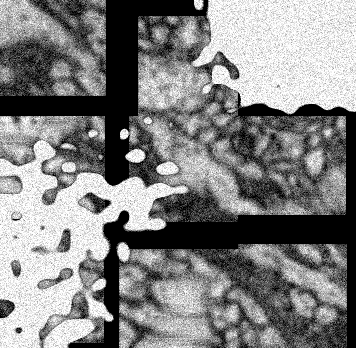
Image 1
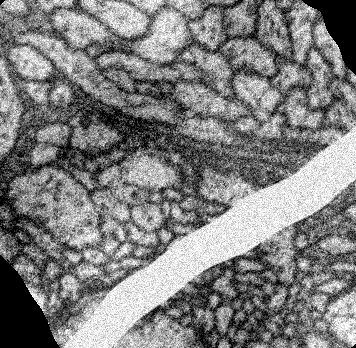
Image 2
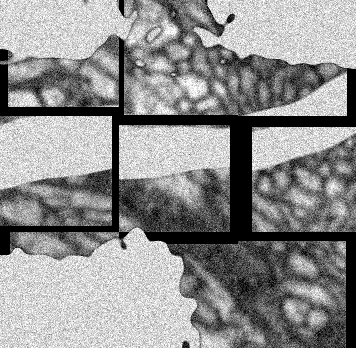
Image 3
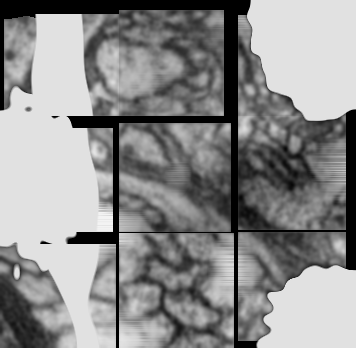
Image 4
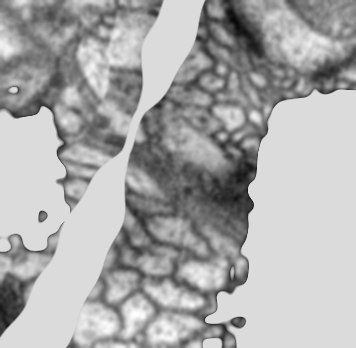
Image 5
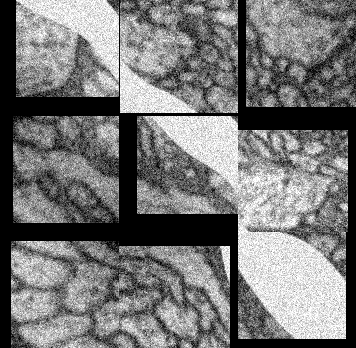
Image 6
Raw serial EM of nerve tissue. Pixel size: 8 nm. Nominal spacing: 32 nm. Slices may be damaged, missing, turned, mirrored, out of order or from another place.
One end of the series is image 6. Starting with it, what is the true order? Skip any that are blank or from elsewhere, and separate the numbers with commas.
6, 4, 2, 5, 3, 1

